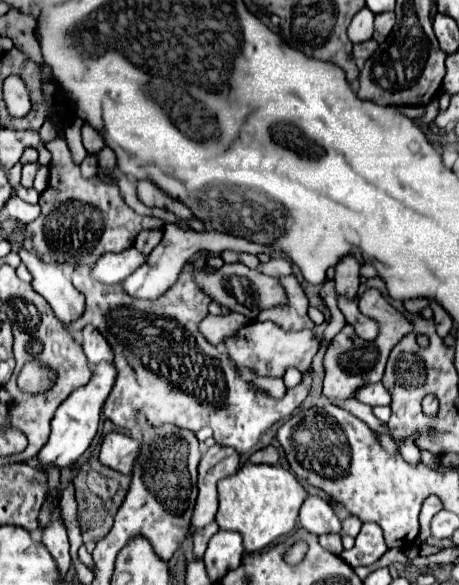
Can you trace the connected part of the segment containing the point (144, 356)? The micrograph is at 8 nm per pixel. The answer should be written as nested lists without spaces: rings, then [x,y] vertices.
[[[78,266],[74,272],[74,284],[76,288],[86,296],[86,310],[84,314],[68,324],[70,332],[78,332],[84,326],[94,326],[100,330],[100,334],[108,340],[114,354],[114,368],[118,372],[116,382],[112,386],[112,392],[108,400],[104,402],[104,416],[112,420],[116,426],[126,428],[130,432],[142,432],[142,426],[138,422],[138,414],[144,414],[146,422],[154,428],[162,424],[172,424],[184,430],[198,432],[202,426],[210,426],[214,430],[214,440],[220,446],[232,446],[238,454],[248,454],[258,444],[260,436],[270,430],[272,424],[284,420],[290,416],[310,394],[312,386],[312,368],[308,368],[302,374],[302,382],[294,388],[288,388],[284,398],[276,400],[270,398],[264,390],[254,390],[252,384],[244,382],[240,378],[228,358],[228,354],[222,354],[220,348],[212,346],[202,332],[198,330],[198,324],[208,314],[208,296],[192,284],[190,270],[182,270],[176,284],[168,288],[158,300],[134,300],[124,292],[120,284],[104,284],[98,280],[92,280],[92,266]]]

